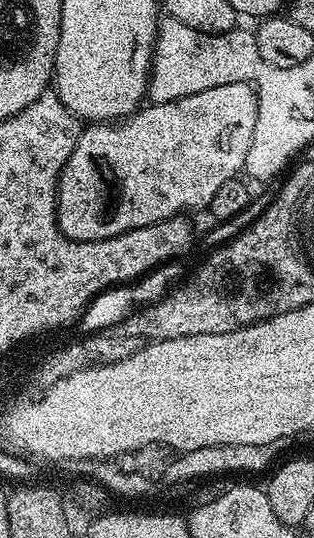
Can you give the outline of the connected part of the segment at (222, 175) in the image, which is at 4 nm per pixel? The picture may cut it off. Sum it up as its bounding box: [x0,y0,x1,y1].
[57,81,257,241]

